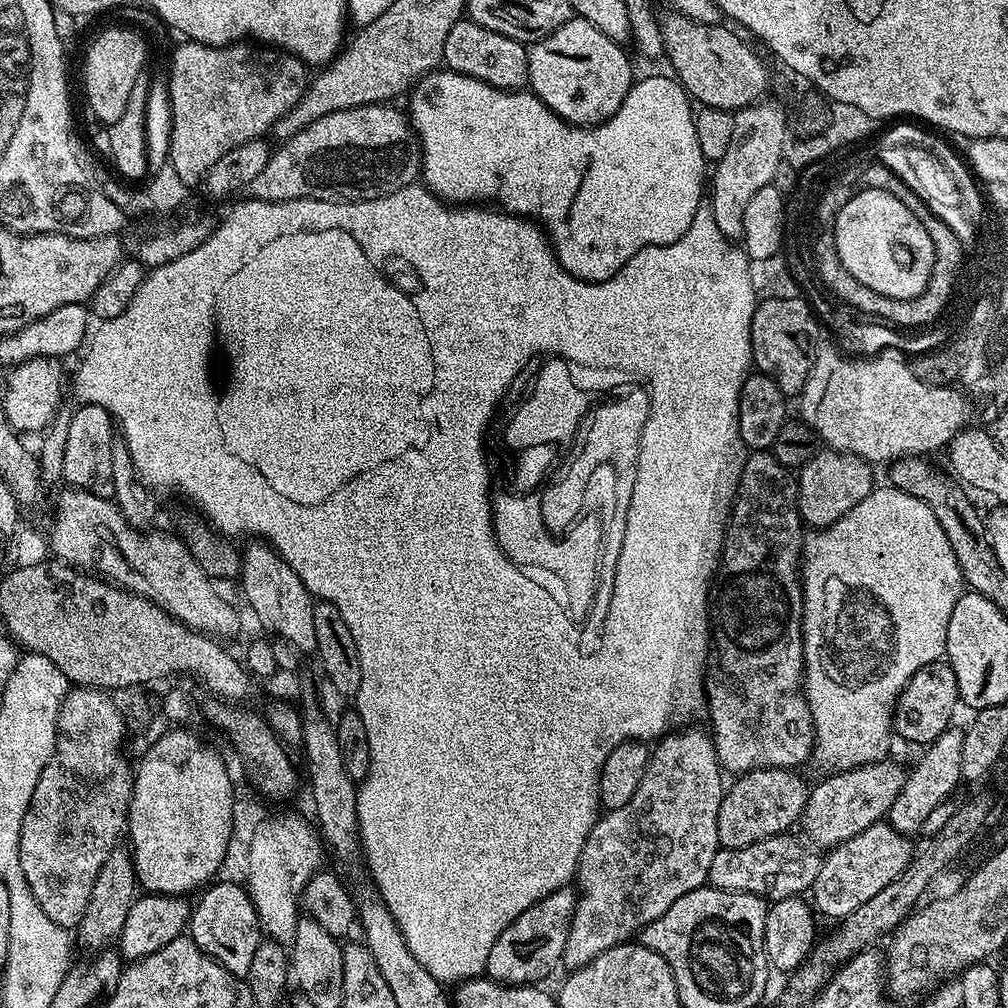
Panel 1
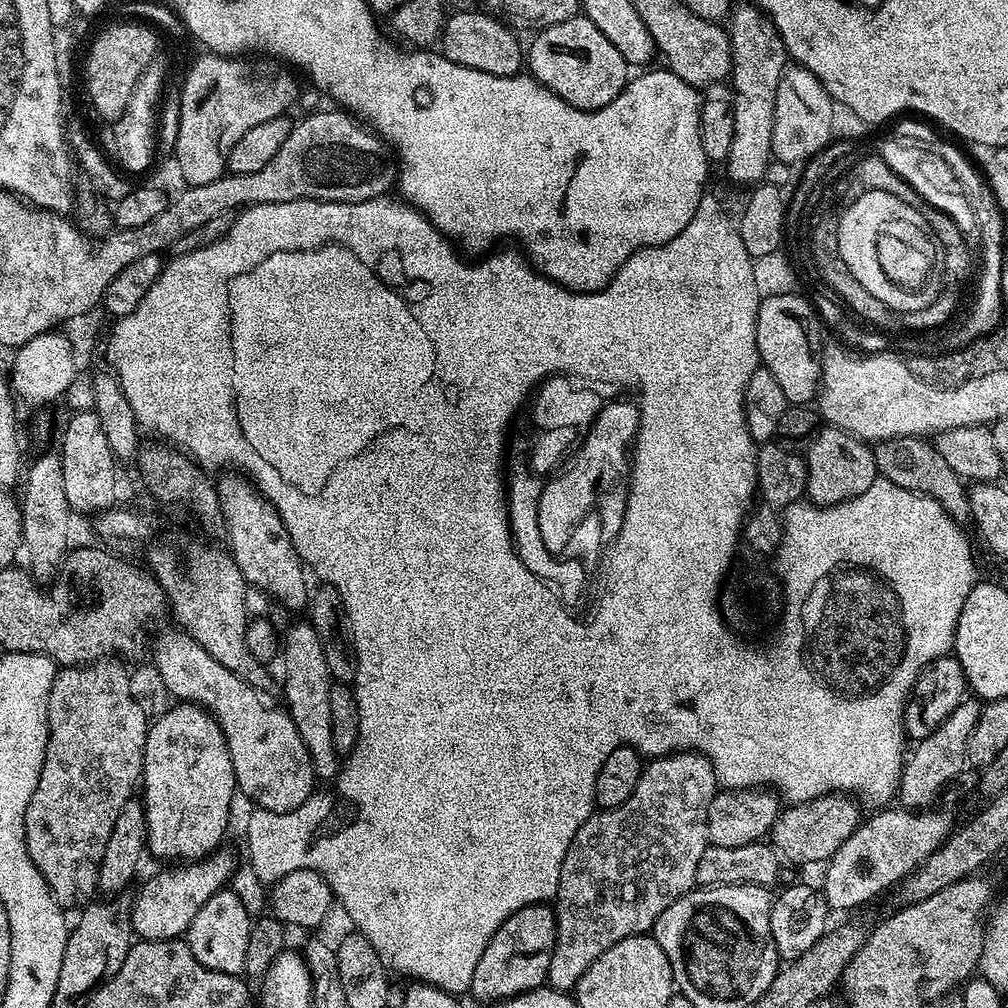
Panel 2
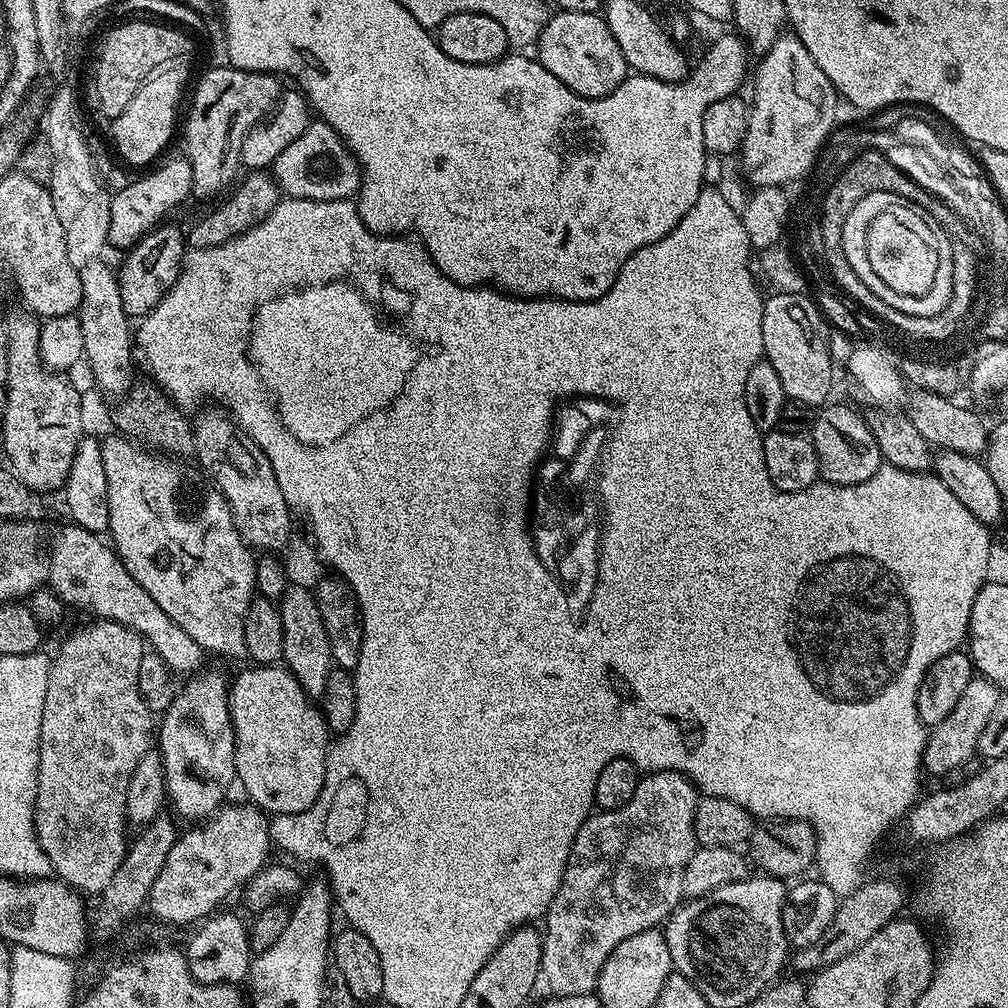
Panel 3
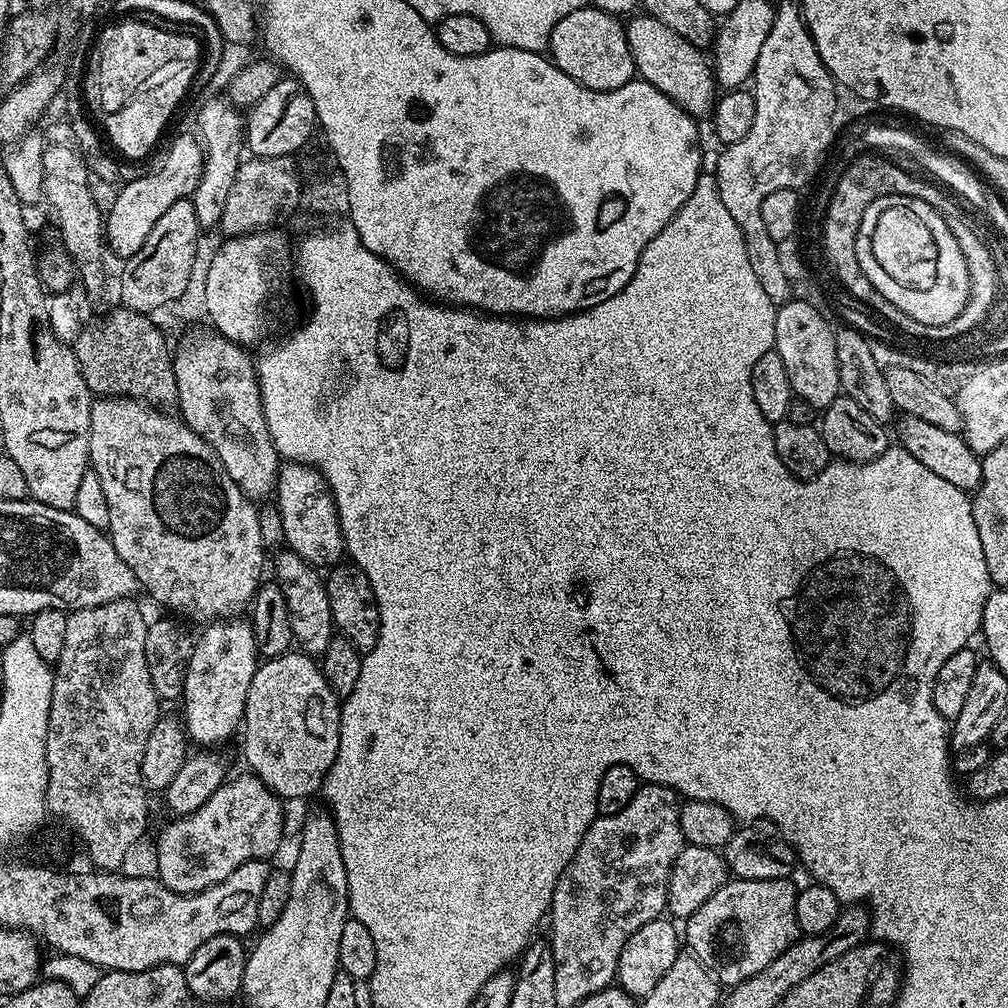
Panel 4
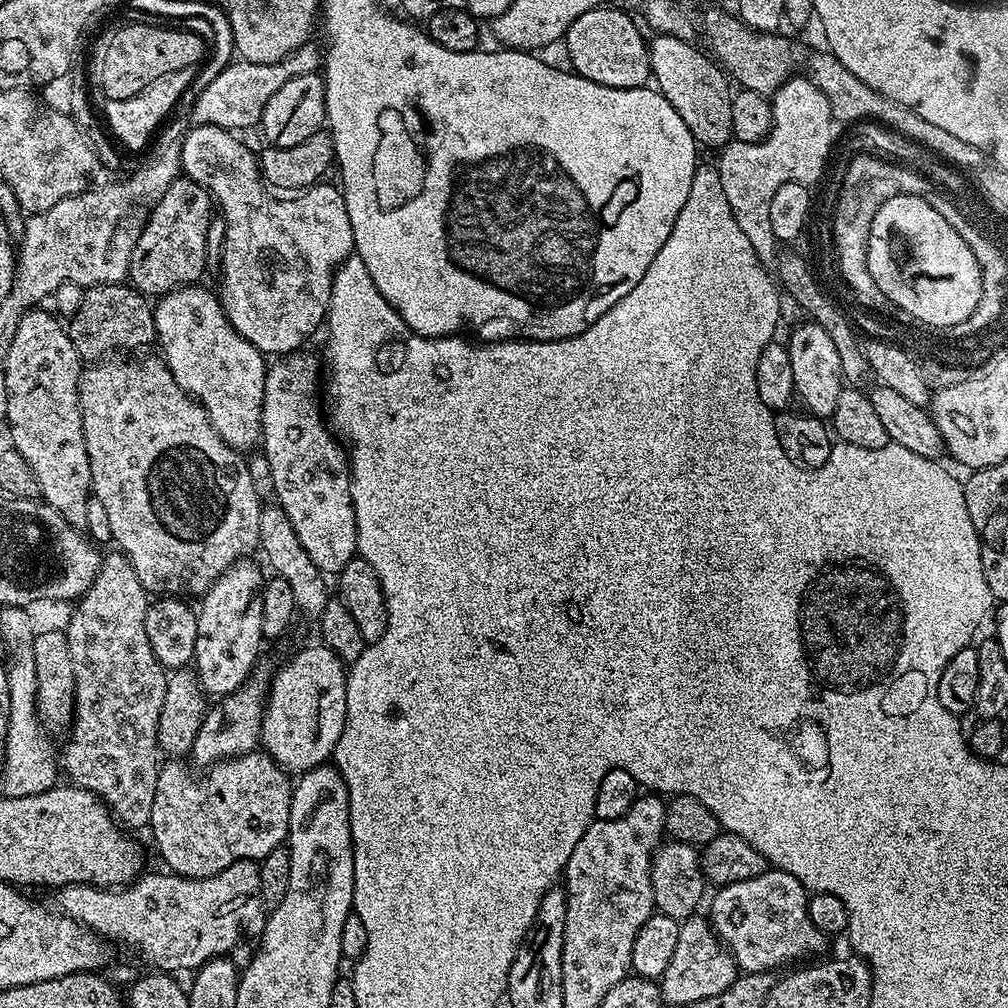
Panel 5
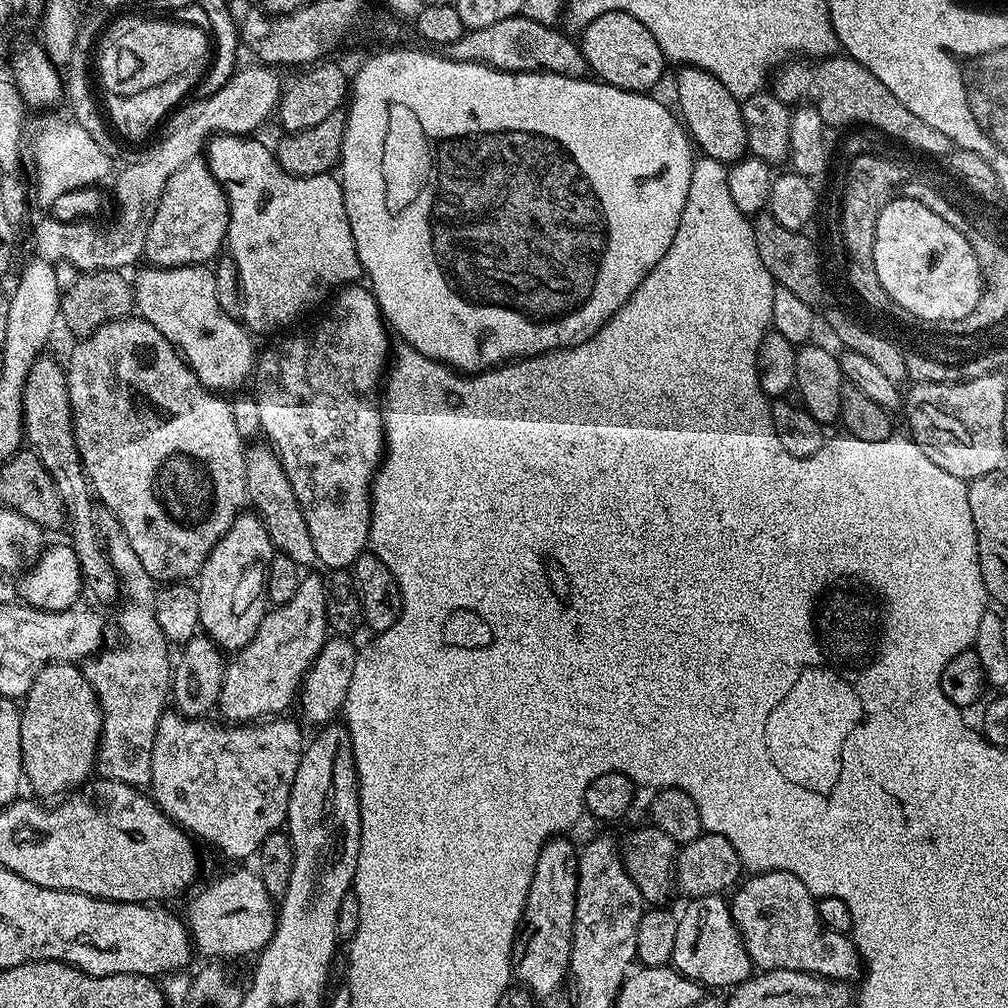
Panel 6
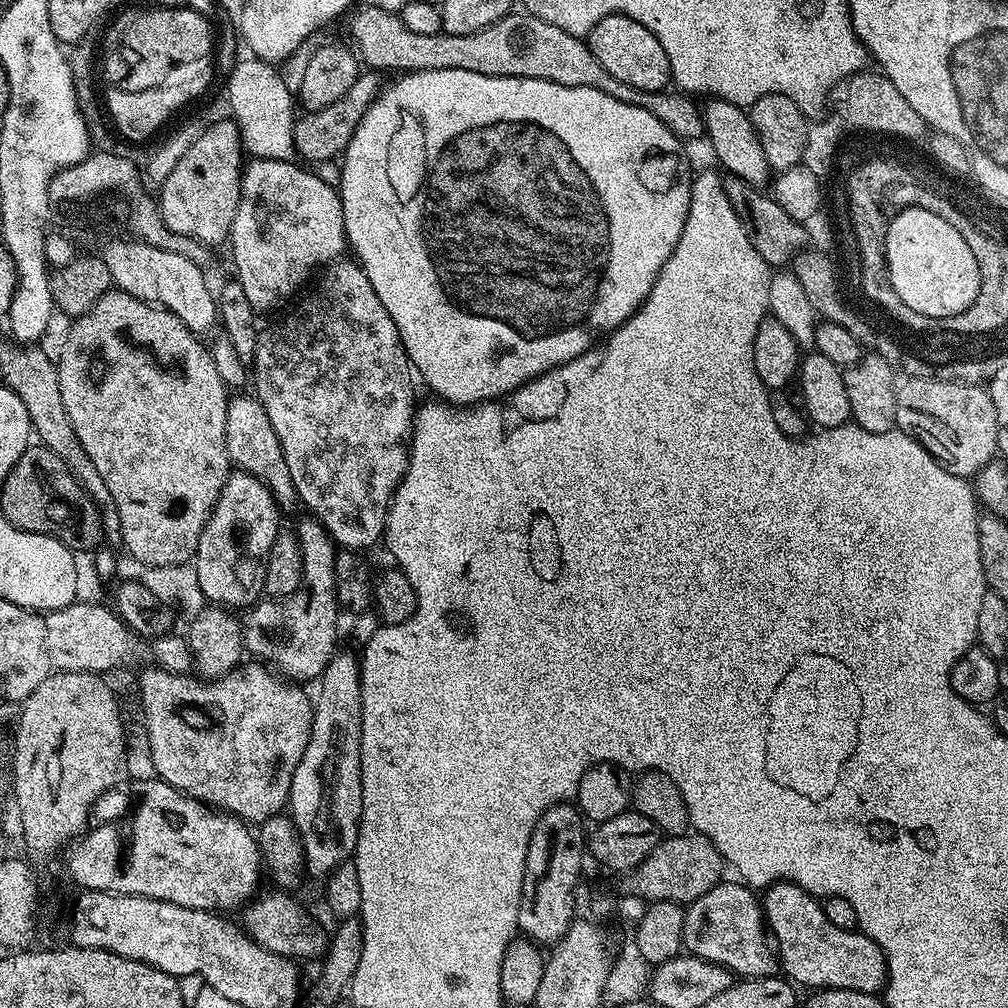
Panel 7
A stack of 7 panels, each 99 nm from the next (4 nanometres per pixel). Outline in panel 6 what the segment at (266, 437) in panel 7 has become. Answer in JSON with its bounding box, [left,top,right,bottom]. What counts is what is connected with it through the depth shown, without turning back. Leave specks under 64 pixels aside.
[244,442,317,566]

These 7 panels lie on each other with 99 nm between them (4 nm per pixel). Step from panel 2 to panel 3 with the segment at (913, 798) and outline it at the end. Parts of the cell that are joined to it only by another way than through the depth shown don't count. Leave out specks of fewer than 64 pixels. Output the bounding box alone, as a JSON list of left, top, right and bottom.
[922,674,1001,778]

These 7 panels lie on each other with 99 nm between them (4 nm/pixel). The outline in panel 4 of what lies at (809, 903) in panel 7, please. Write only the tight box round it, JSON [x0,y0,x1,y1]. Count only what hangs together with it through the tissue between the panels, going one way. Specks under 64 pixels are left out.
[682,879,801,986]

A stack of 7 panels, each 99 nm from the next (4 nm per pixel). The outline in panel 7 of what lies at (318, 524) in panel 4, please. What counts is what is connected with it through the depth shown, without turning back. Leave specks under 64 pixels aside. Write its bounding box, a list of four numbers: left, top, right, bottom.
[250,258,414,550]

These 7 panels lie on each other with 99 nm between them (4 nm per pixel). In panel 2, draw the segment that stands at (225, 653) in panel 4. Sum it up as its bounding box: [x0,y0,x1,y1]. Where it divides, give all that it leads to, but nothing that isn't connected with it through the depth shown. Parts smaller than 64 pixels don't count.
[142,702,237,862]

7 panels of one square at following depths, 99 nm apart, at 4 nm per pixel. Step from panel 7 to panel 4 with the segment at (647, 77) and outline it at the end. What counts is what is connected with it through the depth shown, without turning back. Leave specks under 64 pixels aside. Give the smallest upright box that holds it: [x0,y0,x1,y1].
[548,6,637,92]

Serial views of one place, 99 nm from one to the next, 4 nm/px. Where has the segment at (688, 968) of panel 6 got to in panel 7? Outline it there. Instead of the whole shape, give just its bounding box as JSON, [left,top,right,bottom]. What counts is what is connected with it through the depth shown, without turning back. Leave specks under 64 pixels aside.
[684,882,778,978]

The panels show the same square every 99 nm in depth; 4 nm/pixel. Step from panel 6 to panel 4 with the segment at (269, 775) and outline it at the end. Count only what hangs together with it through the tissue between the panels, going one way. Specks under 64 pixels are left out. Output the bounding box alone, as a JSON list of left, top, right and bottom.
[155,774,284,892]

